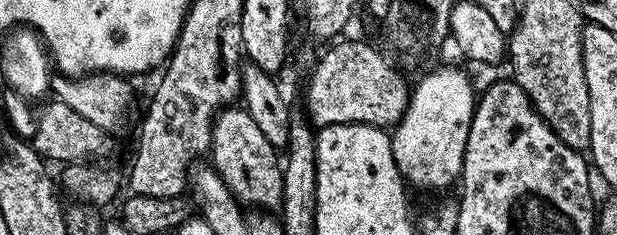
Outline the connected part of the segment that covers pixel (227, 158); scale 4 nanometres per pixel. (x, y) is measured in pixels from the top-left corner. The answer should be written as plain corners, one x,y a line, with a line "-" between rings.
224,108
215,115
215,123
211,129
210,165
221,176
221,180
229,188
236,200
247,208
258,208
263,212
275,212
283,204
283,166
280,151
261,133
253,116
245,108

